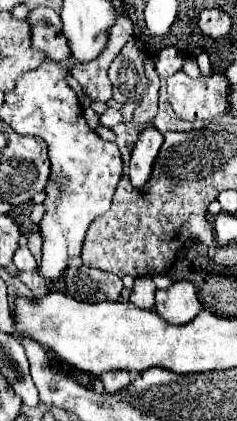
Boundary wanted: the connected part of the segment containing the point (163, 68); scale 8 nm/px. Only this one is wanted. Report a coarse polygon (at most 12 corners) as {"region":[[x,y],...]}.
{"region":[[178,48],[158,52],[158,76],[166,80],[182,68]]}

